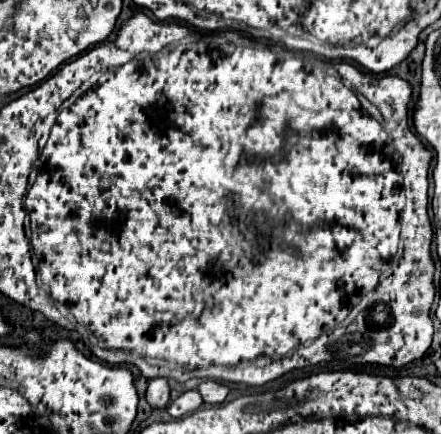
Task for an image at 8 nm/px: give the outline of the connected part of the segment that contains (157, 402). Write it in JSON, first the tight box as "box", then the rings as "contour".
{"box":[146,379,170,409],"contour":[[[152,379],[148,385],[148,391],[146,391],[146,401],[156,409],[164,409],[170,401],[168,379]]]}

